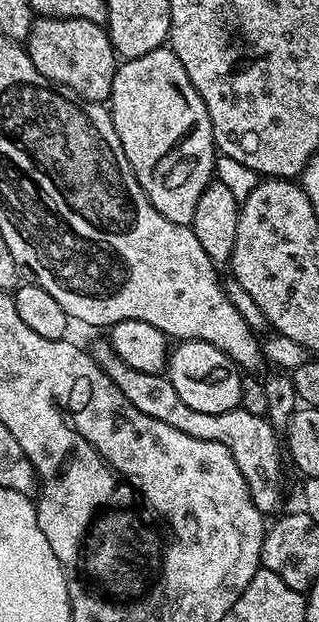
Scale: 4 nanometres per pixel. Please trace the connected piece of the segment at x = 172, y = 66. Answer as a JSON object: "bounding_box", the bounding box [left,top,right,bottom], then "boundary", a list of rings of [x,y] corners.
{"bounding_box":[110,46,218,225],"boundary":[[[165,46],[150,50],[150,54],[142,54],[142,58],[124,60],[112,79],[110,111],[122,150],[134,170],[134,178],[138,178],[154,210],[158,210],[158,214],[170,222],[191,225],[198,198],[202,198],[209,184],[213,183],[218,153],[206,102],[202,102],[198,90],[194,90],[186,74],[186,66],[178,62],[178,54]]]}

